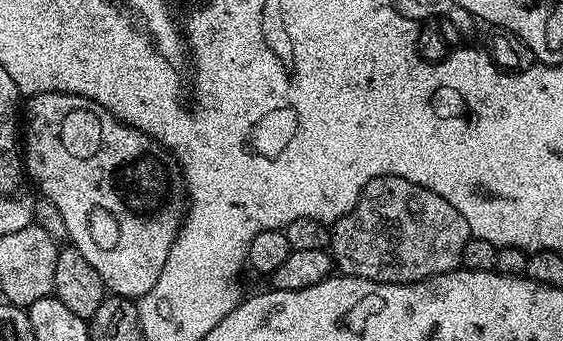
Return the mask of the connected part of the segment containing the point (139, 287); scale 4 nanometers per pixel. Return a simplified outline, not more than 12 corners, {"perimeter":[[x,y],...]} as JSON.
{"perimeter":[[85,96],[26,99],[26,177],[112,295],[157,284],[175,155]]}

